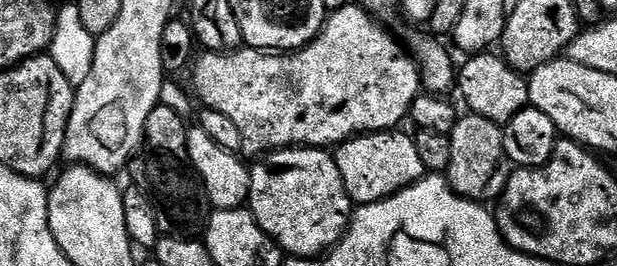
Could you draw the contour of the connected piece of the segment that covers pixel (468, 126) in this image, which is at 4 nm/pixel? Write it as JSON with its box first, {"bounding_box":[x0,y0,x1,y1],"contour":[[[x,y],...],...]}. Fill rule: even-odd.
{"bounding_box":[447,112,511,202],"contour":[[[466,112],[464,115],[458,116],[449,138],[451,139],[451,163],[447,170],[447,180],[451,188],[455,190],[458,197],[466,197],[468,201],[496,202],[500,198],[501,192],[507,187],[511,172],[511,162],[503,147],[502,126],[496,125],[491,119],[483,119],[478,113]]]}

